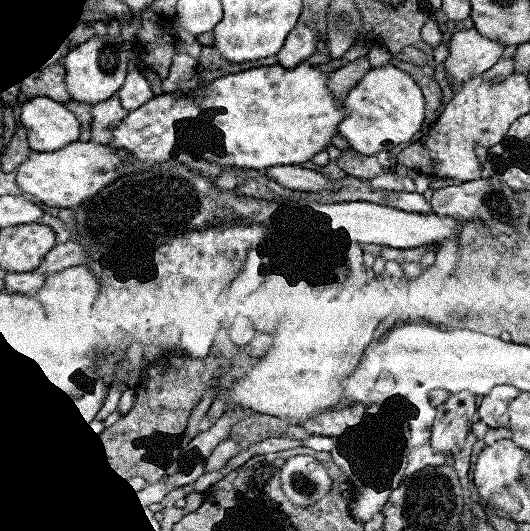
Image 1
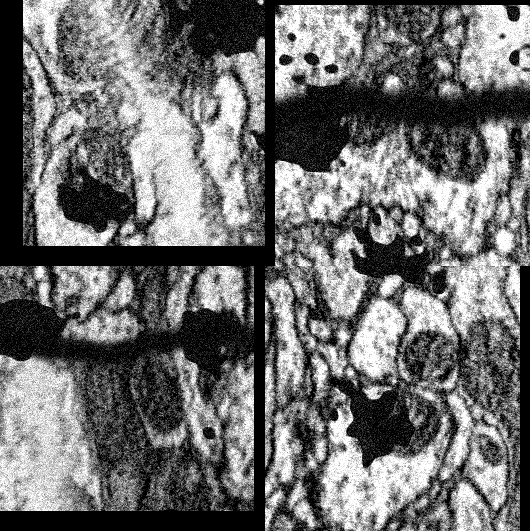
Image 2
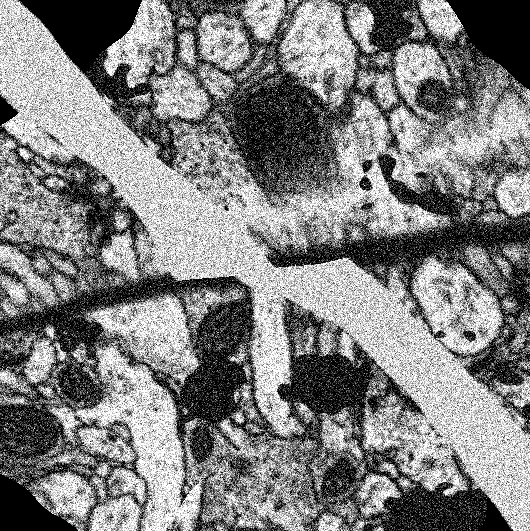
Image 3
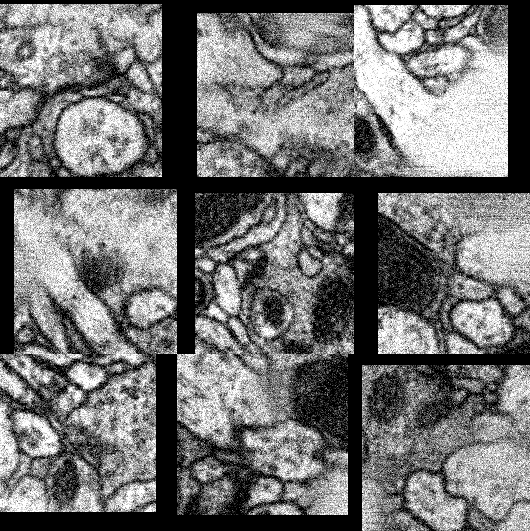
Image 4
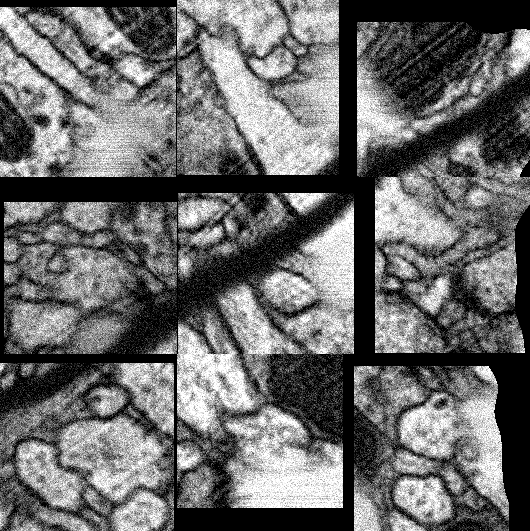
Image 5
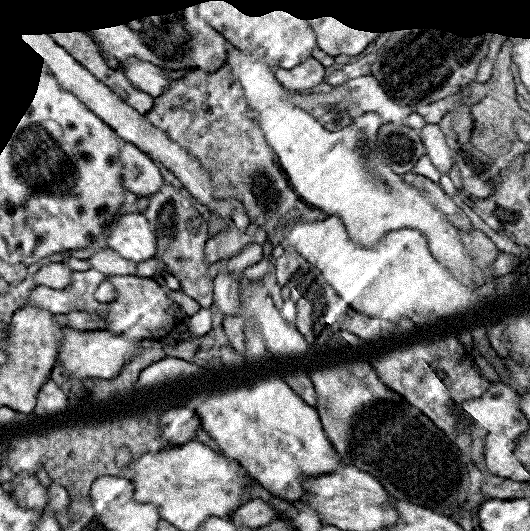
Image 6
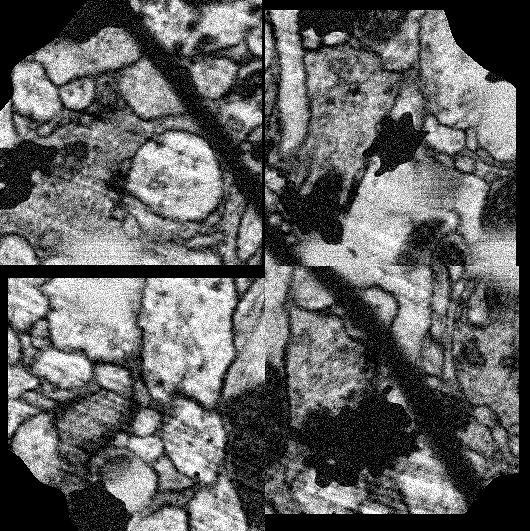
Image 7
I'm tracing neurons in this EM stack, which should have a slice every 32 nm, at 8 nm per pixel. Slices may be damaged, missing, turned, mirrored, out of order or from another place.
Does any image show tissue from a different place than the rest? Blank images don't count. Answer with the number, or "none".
2

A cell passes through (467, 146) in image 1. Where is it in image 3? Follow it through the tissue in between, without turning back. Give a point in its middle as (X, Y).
(422, 447)

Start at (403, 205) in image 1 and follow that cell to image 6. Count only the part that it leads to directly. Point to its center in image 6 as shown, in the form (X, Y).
(227, 288)

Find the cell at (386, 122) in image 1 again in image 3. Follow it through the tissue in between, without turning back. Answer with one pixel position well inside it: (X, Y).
(463, 316)

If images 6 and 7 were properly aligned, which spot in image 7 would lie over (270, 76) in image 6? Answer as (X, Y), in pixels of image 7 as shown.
(421, 113)

